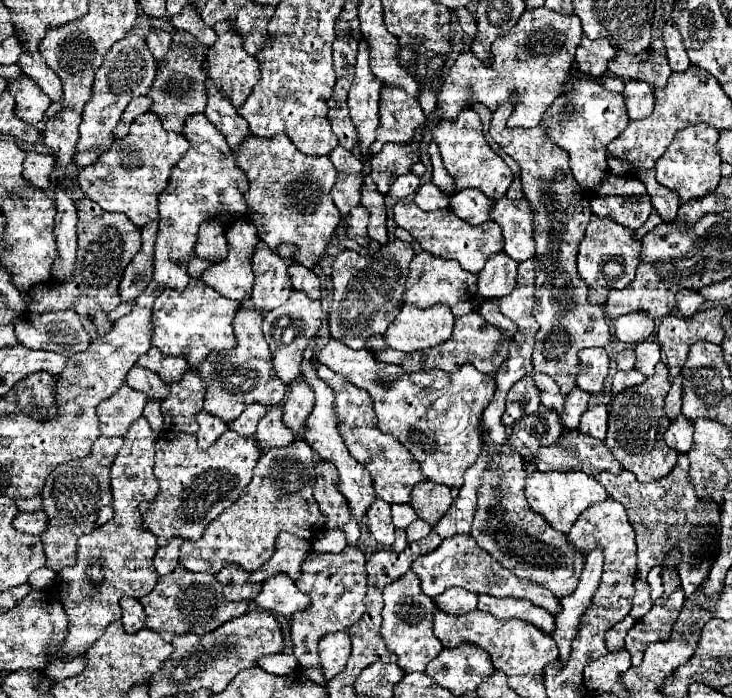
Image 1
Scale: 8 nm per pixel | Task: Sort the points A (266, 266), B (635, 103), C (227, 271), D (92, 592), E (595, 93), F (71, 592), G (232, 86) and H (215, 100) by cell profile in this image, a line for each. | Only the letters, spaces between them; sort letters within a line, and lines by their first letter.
A
B
C
D F
E
G
H

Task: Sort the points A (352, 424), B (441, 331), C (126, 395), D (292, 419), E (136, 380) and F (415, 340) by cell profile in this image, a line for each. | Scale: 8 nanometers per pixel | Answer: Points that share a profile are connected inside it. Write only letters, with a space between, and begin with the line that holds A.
A
B F
C
D
E

